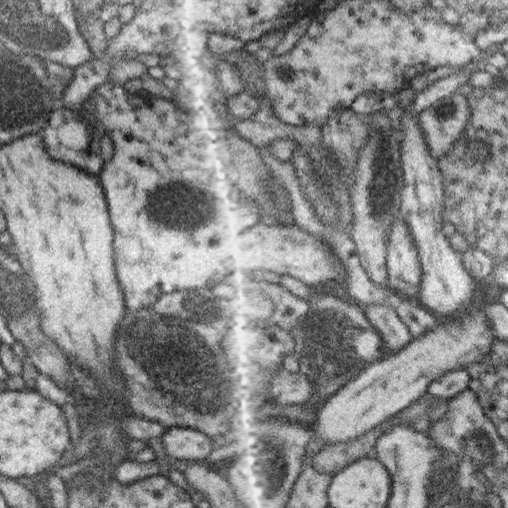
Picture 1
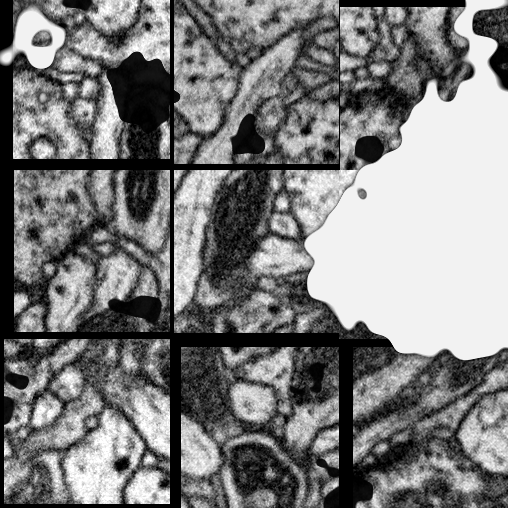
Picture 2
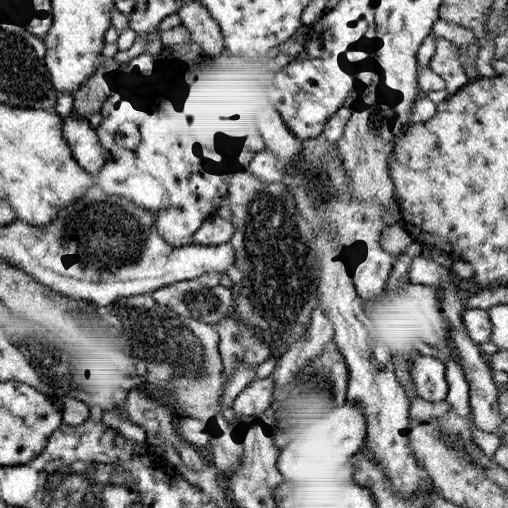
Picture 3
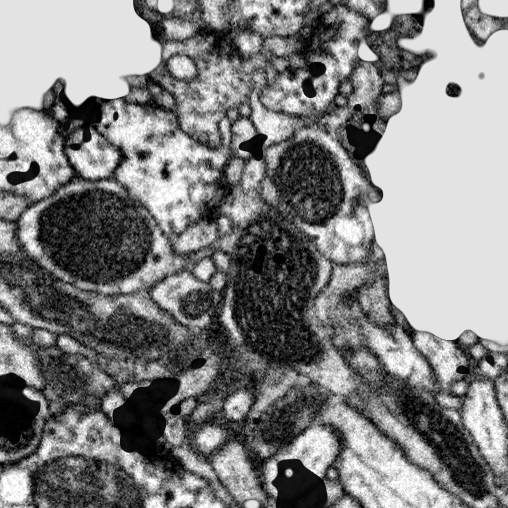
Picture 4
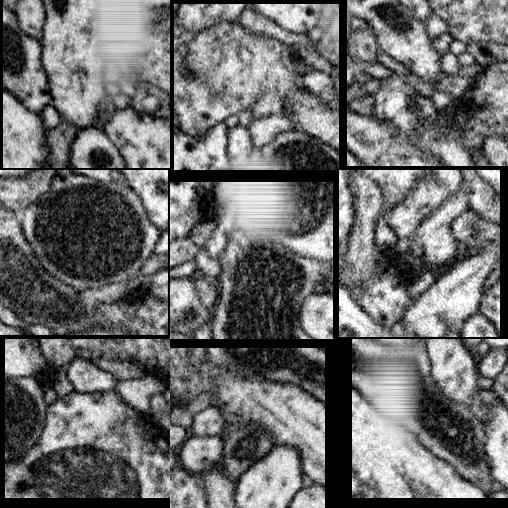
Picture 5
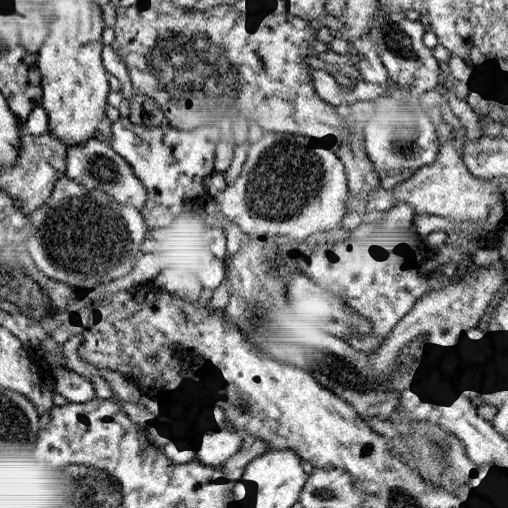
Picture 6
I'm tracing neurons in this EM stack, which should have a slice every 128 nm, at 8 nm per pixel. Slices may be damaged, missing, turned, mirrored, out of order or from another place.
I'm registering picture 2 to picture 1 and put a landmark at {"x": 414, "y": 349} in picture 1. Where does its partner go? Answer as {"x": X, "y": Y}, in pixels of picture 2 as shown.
{"x": 96, "y": 355}

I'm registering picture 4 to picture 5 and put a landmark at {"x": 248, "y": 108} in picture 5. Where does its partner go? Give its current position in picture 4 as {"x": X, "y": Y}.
{"x": 244, "y": 104}

